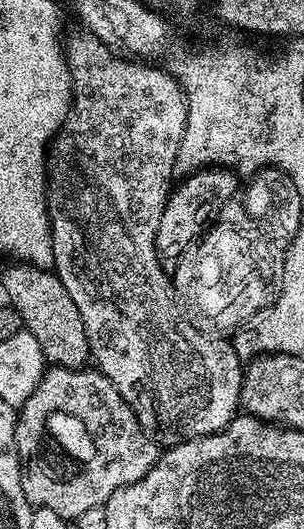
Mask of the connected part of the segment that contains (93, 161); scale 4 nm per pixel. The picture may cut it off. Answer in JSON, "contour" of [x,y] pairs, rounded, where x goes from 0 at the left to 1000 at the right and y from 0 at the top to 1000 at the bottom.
{"contour":[[[280,60],[253,62],[230,74],[214,74],[211,79],[211,100],[230,129],[230,159],[243,172],[243,189],[214,234],[178,255],[178,265],[158,278],[151,399],[164,403],[164,452],[178,478],[171,510],[211,537],[211,544],[224,544],[224,560],[237,560],[237,575],[250,575],[250,584],[260,586],[263,605],[276,605],[276,628],[289,628],[289,650],[319,698],[336,701],[336,709],[375,728],[382,741],[395,741],[401,754],[438,771],[447,794],[523,845],[589,843],[625,828],[661,828],[671,820],[724,817],[776,788],[796,758],[803,705],[799,679],[786,677],[773,648],[753,637],[678,631],[635,618],[605,597],[592,597],[572,573],[569,524],[513,478],[513,431],[526,431],[526,408],[539,408],[546,378],[566,365],[566,346],[579,336],[572,318],[579,295],[592,280],[592,265],[612,248],[618,219],[612,183],[599,172],[599,161],[569,138],[543,140],[539,134],[516,132],[507,121],[391,106],[378,96],[359,95],[316,68]]]}

